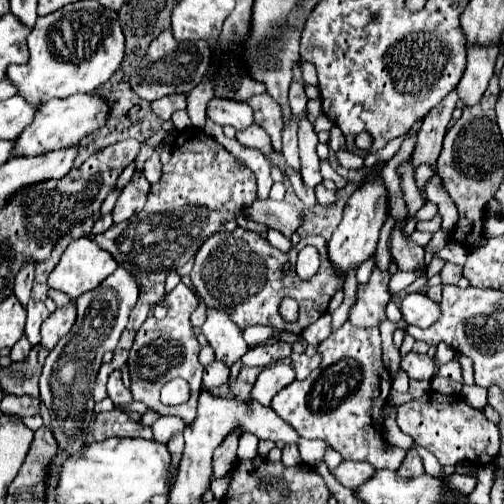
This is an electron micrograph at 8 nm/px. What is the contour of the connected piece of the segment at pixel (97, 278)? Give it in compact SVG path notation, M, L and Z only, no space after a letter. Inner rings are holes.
M81 237L67 245L57 267L49 275L49 287L77 299L83 291L97 287L117 267L119 263L115 263L111 253L103 251L91 239Z

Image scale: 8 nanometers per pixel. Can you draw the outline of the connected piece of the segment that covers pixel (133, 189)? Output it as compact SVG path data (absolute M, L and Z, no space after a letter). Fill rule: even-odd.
M135 173L135 177L129 181L129 185L123 189L119 201L115 203L113 209L113 221L121 223L127 221L131 215L139 213L147 201L147 193L149 193L149 183L143 177L143 173Z

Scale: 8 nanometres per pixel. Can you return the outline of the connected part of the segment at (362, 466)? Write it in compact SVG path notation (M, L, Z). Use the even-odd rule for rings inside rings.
M343 461L339 467L335 467L335 471L331 471L331 475L347 489L355 489L361 483L365 483L371 475L373 475L373 467L367 463L355 463L355 461Z

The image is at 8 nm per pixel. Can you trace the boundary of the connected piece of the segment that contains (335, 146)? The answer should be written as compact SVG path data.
M334 125L330 130L329 147L332 151L337 152L346 149L345 137L339 127Z

